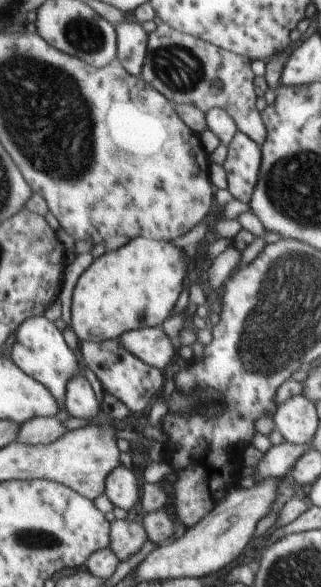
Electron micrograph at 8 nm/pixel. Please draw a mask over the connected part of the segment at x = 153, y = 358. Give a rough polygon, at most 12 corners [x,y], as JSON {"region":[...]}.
{"region":[[160,326],[121,334],[130,354],[164,371],[176,347]]}

